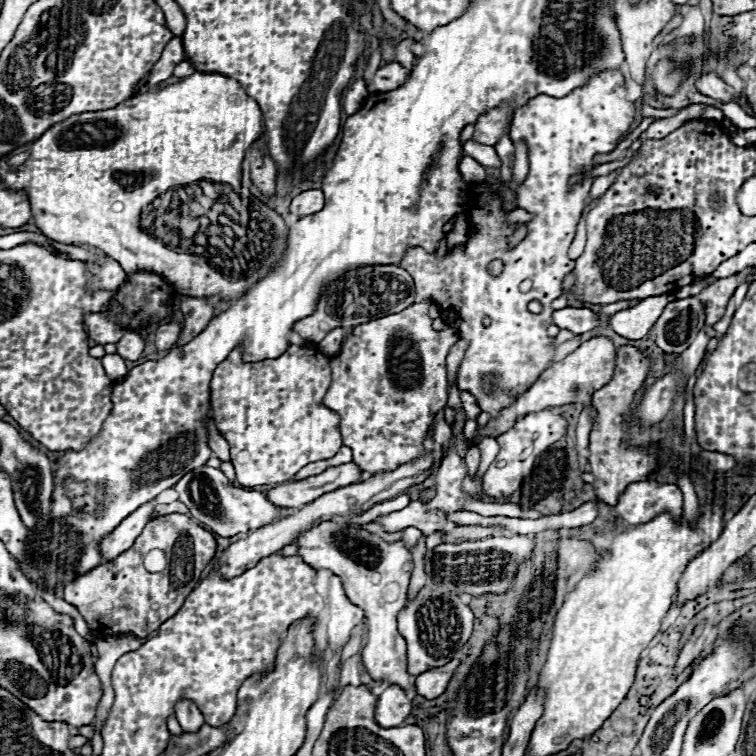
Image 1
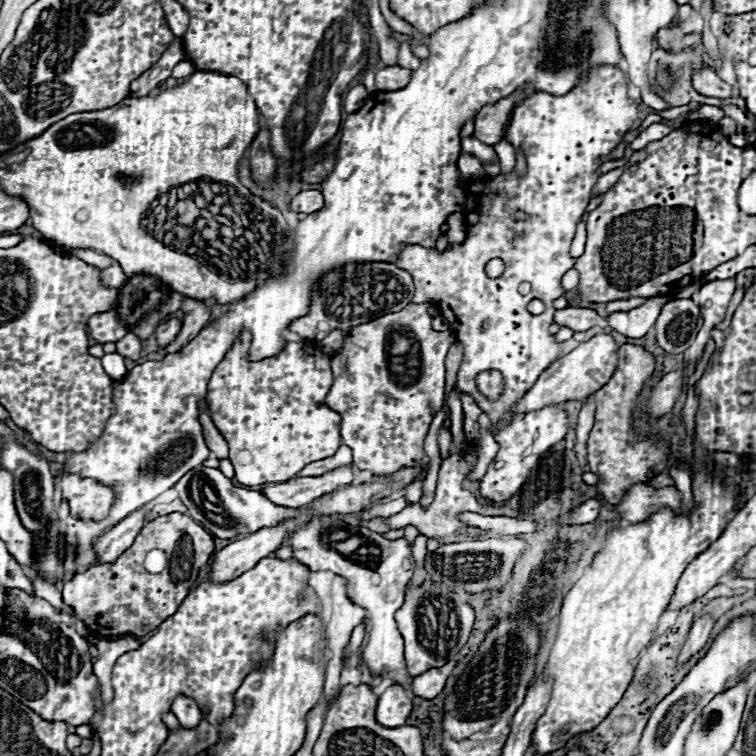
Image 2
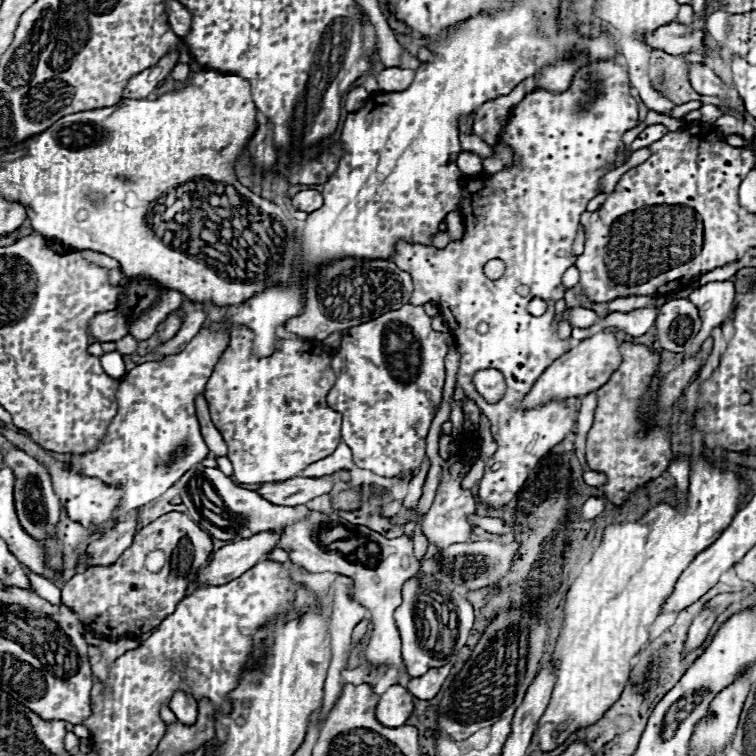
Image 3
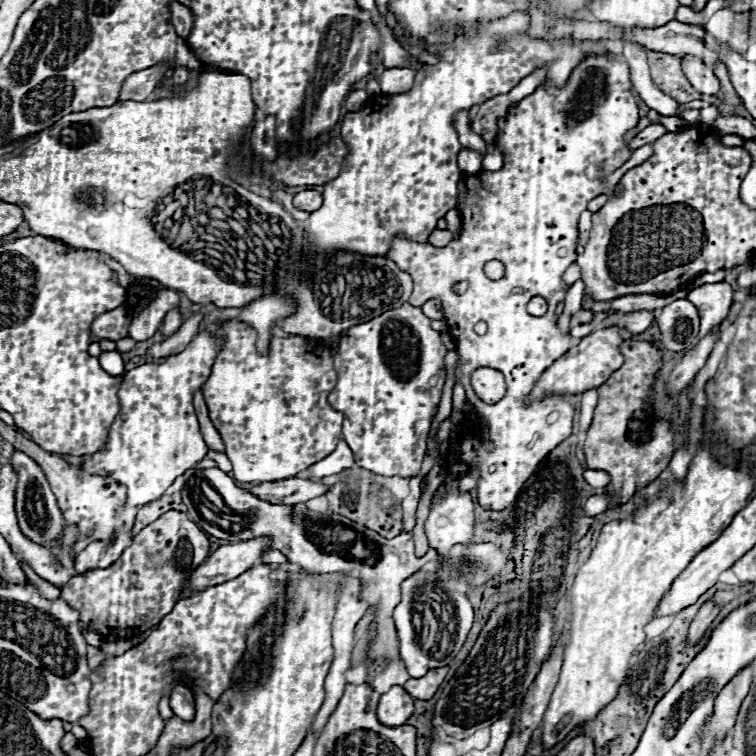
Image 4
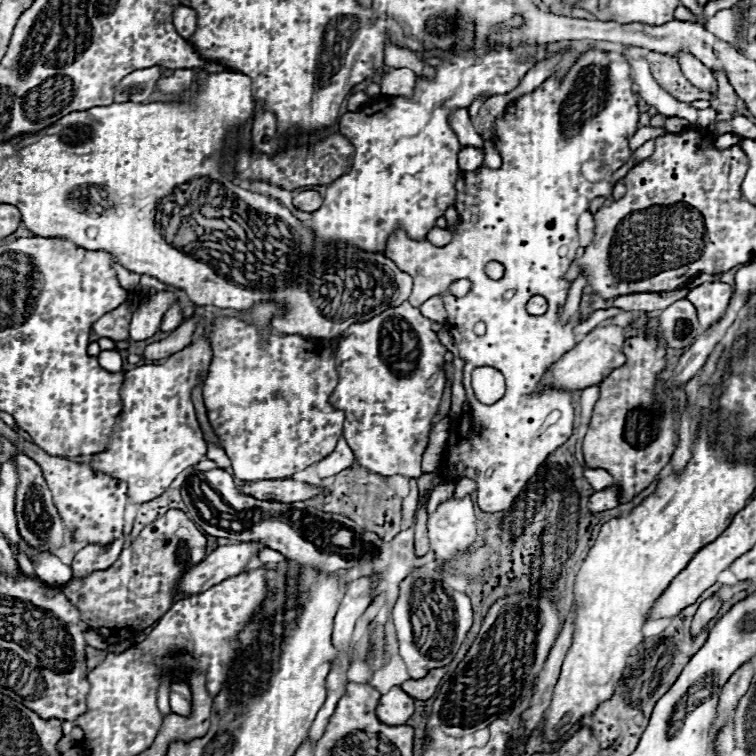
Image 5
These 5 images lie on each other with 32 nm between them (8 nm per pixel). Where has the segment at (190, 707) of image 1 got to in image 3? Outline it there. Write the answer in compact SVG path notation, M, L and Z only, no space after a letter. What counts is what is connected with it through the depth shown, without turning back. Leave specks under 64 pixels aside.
M176 692L172 702L170 702L170 710L176 714L176 718L182 724L196 724L196 716L198 716L198 702L188 696L186 692Z

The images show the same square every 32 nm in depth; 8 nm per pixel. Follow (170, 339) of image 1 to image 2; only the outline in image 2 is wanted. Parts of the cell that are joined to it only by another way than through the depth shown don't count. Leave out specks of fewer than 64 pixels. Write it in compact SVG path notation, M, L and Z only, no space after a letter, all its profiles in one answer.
M174 316L166 322L166 324L162 324L162 326L158 326L156 328L156 340L158 340L158 348L166 348L172 340L176 340L176 336L178 336L178 332L180 332L180 320L176 320Z

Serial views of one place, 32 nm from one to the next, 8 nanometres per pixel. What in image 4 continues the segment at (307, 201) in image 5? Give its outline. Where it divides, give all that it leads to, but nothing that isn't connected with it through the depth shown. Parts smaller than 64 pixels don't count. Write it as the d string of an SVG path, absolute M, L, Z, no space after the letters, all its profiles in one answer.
M302 190L294 194L294 206L304 212L314 212L322 206L322 194L316 190Z

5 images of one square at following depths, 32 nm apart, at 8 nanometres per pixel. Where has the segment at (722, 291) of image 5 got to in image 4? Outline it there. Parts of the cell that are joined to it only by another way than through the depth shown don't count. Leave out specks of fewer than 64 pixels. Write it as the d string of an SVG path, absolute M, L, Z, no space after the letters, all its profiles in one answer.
M728 282L702 284L688 294L688 300L696 304L700 322L702 322L698 340L700 336L706 336L716 324L720 324L720 320L728 316L728 310L732 306L732 296L734 294L728 294Z

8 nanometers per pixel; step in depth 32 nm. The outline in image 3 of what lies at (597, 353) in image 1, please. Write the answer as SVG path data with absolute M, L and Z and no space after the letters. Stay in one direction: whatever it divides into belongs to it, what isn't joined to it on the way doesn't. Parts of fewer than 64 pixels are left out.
M598 332L592 338L582 340L576 348L572 348L568 354L554 360L542 376L536 380L528 396L524 396L520 408L538 408L540 404L546 404L548 400L566 400L566 398L584 398L590 392L596 392L600 386L604 386L612 372L620 366L620 354L618 354L618 340L614 332Z

